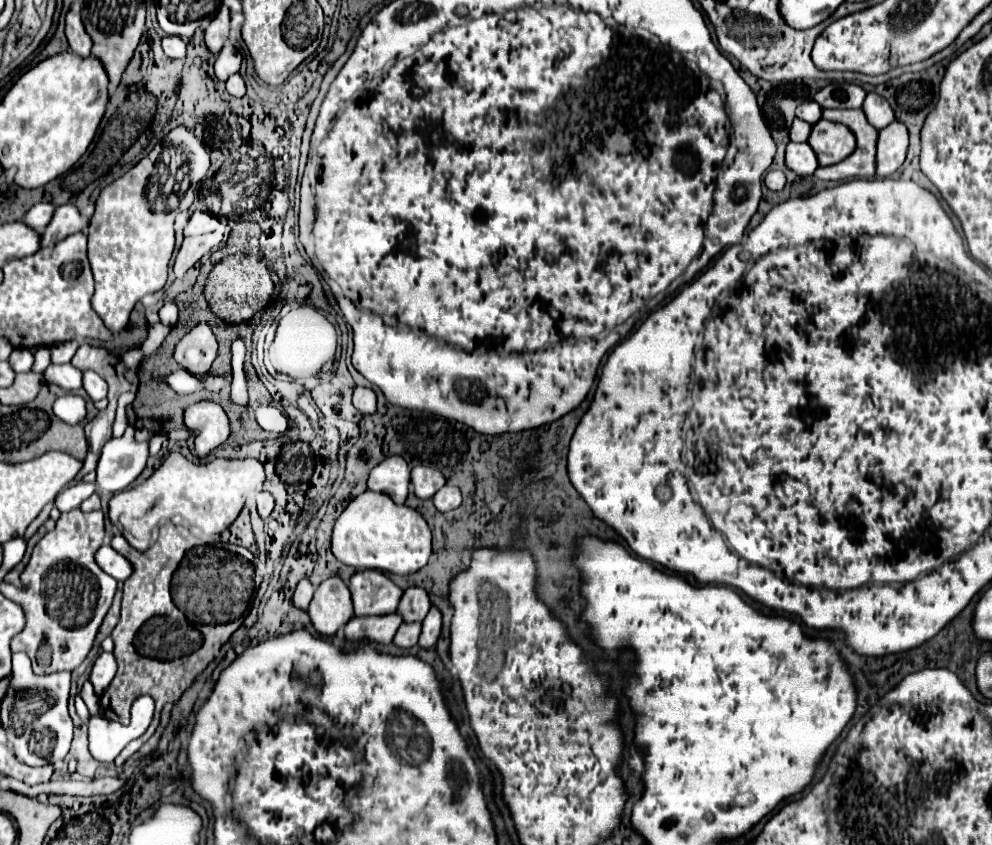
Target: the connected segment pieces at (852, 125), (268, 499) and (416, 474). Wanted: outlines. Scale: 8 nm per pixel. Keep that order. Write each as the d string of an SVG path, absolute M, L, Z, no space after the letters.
M824 110L822 114L826 120L840 122L848 126L858 144L856 150L842 160L840 164L818 168L814 172L816 178L820 180L850 180L850 178L874 178L876 174L876 140L878 140L878 130L870 126L870 122L864 116L864 110Z
M258 492L256 494L256 504L258 504L258 512L260 512L262 520L266 520L268 514L272 512L272 508L274 508L274 498L268 492Z
M416 466L412 470L412 484L414 484L414 492L420 500L428 500L432 498L444 484L444 476L430 466Z

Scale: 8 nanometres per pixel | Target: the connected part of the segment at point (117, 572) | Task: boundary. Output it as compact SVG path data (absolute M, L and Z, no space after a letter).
M104 544L98 552L96 552L96 562L100 564L100 568L106 572L106 574L110 574L114 580L118 580L118 582L124 582L124 580L128 580L128 576L132 576L132 566L130 566L130 562L122 556L122 554L118 554L112 546L108 546L108 544Z

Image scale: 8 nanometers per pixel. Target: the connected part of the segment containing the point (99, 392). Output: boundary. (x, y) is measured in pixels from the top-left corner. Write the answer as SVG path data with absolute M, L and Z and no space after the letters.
M88 370L88 372L84 372L84 390L88 392L88 396L94 402L98 402L98 400L107 398L108 384L96 372Z

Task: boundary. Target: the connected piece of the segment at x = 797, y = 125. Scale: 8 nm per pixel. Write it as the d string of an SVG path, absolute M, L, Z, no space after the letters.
M796 118L790 128L790 140L792 142L806 142L810 138L810 130L812 130L812 126L808 122Z

